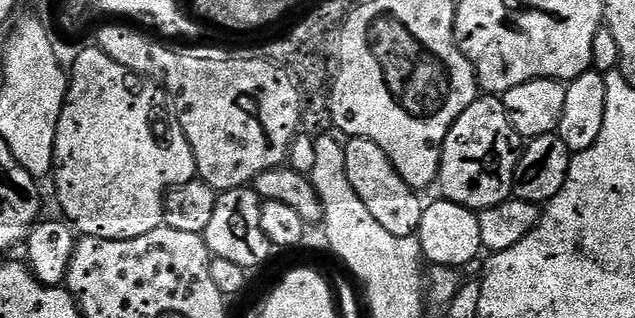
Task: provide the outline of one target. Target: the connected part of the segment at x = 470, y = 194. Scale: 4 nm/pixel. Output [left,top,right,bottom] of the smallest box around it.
[438,95,522,211]

